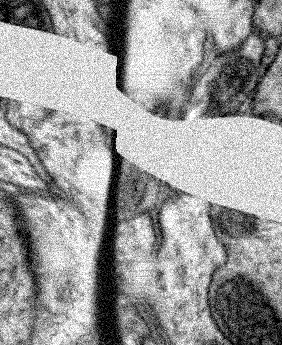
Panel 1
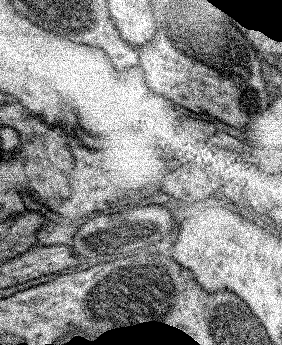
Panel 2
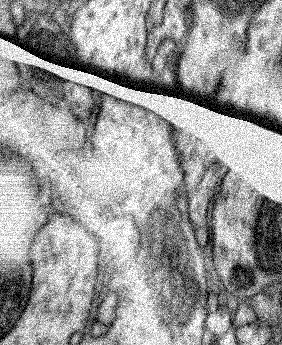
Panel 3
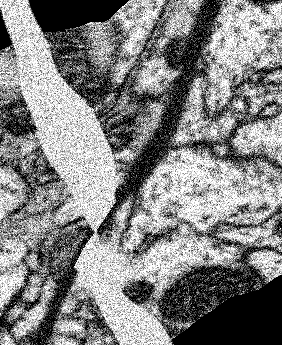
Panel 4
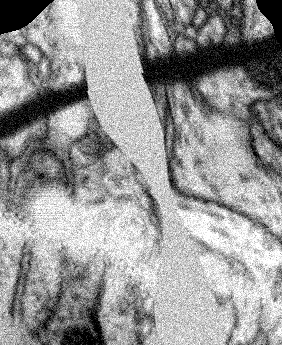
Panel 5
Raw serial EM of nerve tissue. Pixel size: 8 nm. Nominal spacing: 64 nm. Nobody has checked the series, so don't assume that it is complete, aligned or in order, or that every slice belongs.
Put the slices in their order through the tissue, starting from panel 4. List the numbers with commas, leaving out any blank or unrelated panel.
4, 3, 2, 5, 1

